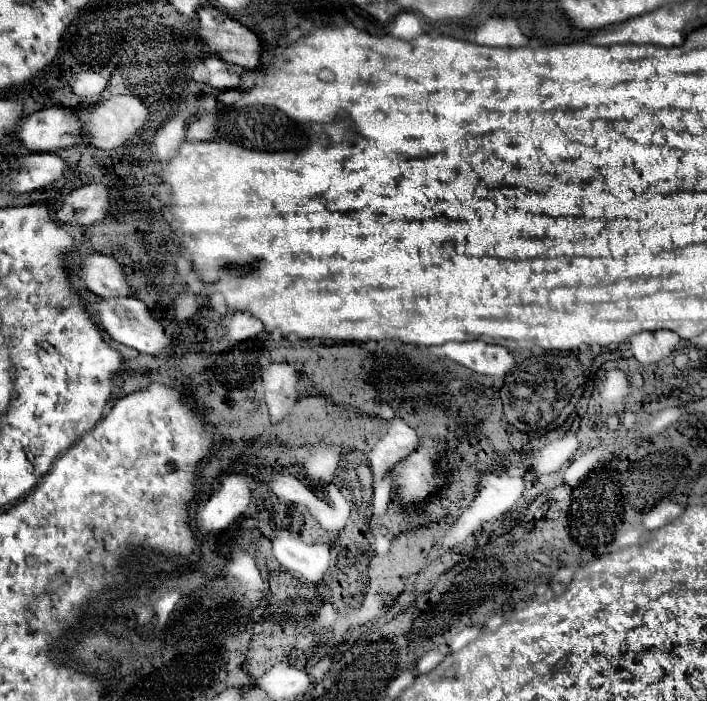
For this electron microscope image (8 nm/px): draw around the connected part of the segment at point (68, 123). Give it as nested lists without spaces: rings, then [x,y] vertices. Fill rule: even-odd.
[[[47,107],[23,117],[17,137],[33,153],[57,151],[81,141],[81,123],[67,107]]]

